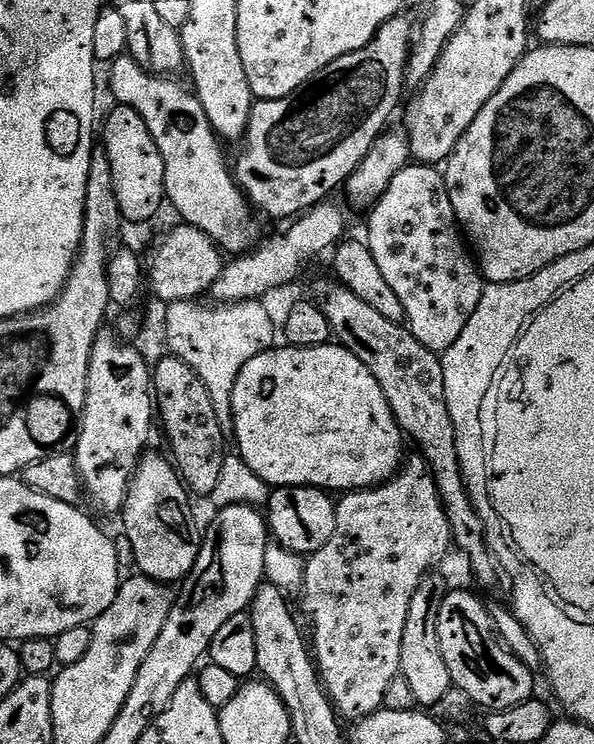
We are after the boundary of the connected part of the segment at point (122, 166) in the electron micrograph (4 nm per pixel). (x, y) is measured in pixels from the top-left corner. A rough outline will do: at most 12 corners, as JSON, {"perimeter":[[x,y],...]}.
{"perimeter":[[138,110],[102,124],[114,194],[127,223],[166,204],[162,154]]}

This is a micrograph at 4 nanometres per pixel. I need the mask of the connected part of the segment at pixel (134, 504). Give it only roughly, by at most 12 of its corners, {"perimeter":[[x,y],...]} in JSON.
{"perimeter":[[141,456],[122,532],[136,568],[173,586],[200,546],[173,461]]}

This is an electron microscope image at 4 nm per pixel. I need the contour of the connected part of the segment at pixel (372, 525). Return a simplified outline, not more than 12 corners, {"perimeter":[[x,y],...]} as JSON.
{"perimeter":[[419,454],[339,497],[305,563],[310,648],[355,722],[400,675],[414,590],[453,551]]}

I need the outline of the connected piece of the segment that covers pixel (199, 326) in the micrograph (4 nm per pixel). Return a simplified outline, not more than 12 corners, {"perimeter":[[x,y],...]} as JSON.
{"perimeter":[[260,300],[167,305],[167,351],[202,378],[224,433],[242,366],[273,347]]}

